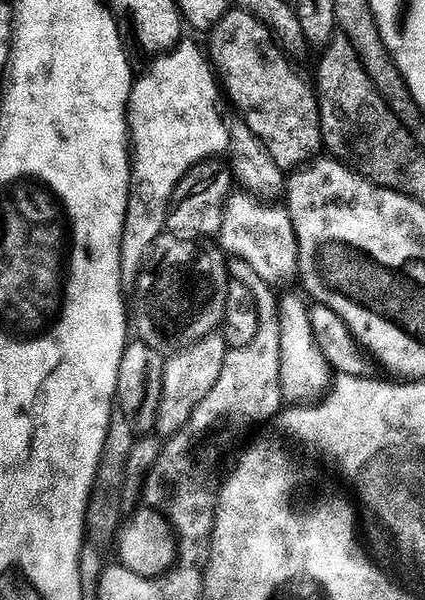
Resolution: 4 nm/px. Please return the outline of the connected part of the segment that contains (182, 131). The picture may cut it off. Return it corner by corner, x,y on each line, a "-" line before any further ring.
178,44
172,51
158,56
154,60
157,62
133,82
133,90
129,96
131,142
129,206
125,216
125,230
121,236
121,275
129,283
136,282
147,251
152,250
153,244
160,239
162,233
166,232
165,221
169,217
169,210
173,204
173,191
177,184
186,180
192,169
198,168
210,159
220,158
220,153
229,149
229,129
221,118
220,111
217,110
219,85
207,64
206,54
202,50
201,53
193,45

